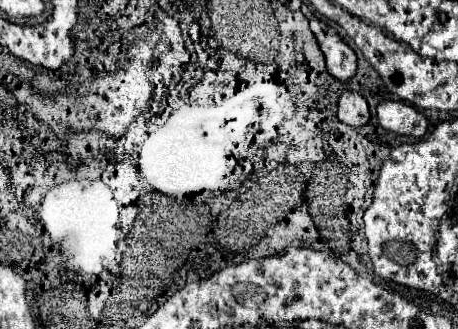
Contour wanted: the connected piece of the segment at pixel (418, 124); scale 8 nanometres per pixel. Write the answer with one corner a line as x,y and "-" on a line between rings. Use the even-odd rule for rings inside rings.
383,101
377,107
377,121
383,129
397,135
423,137
427,133
427,119
415,107
403,101

